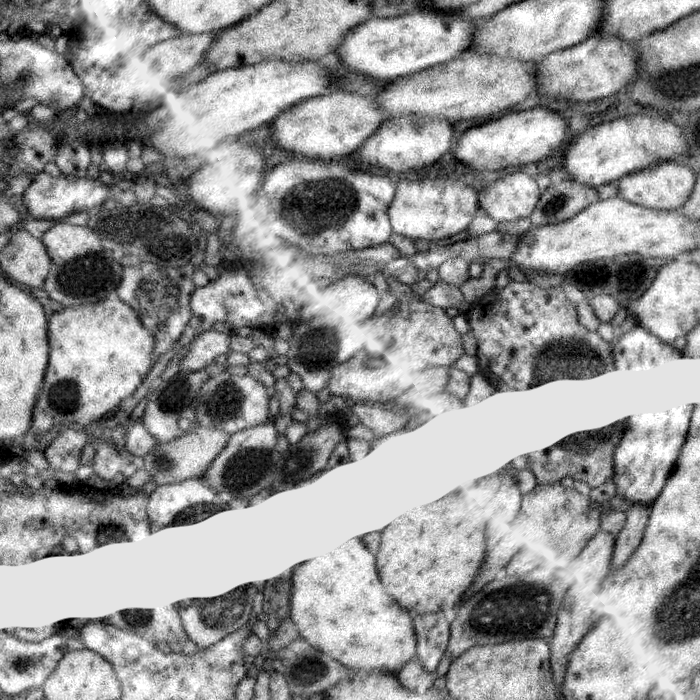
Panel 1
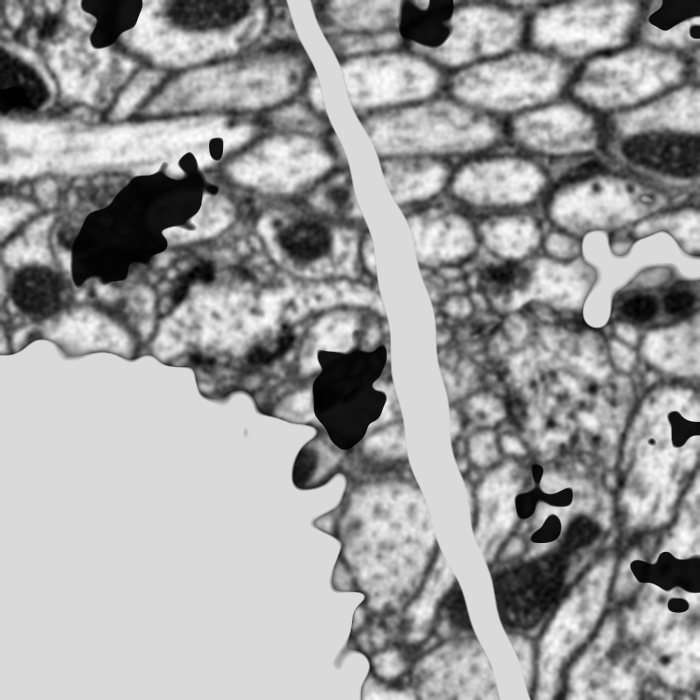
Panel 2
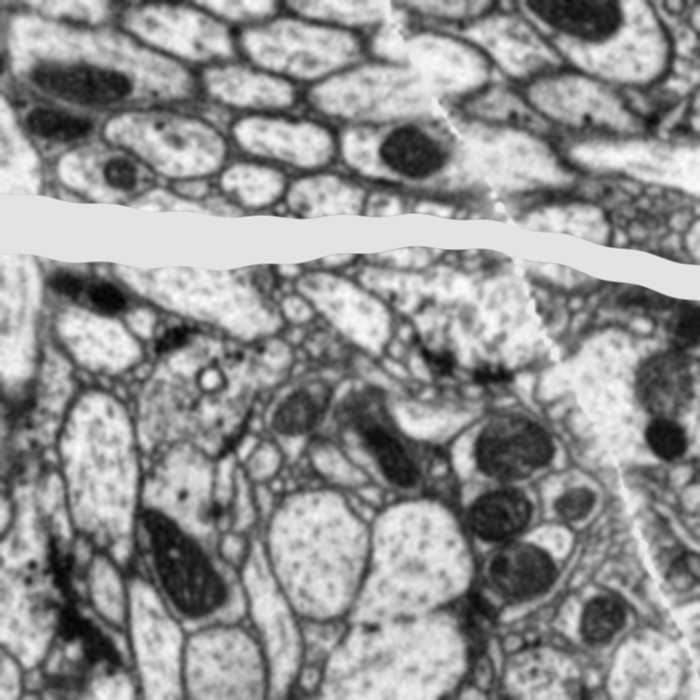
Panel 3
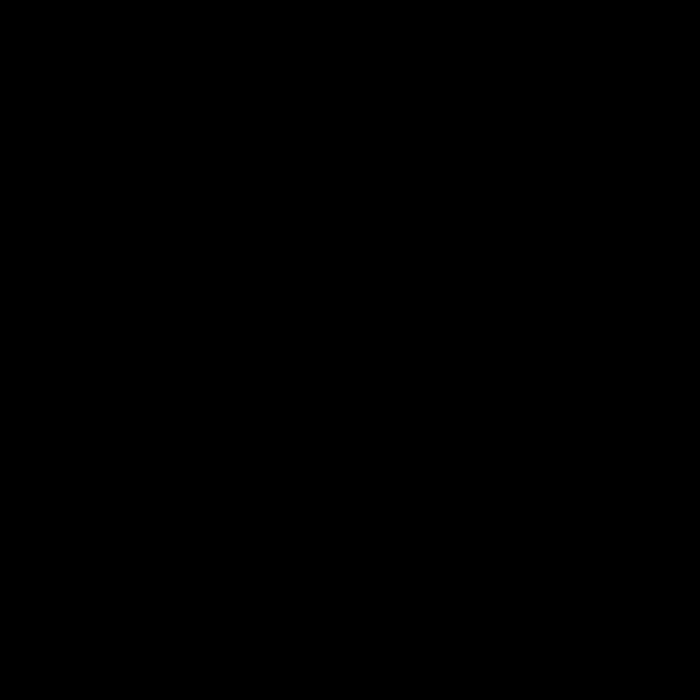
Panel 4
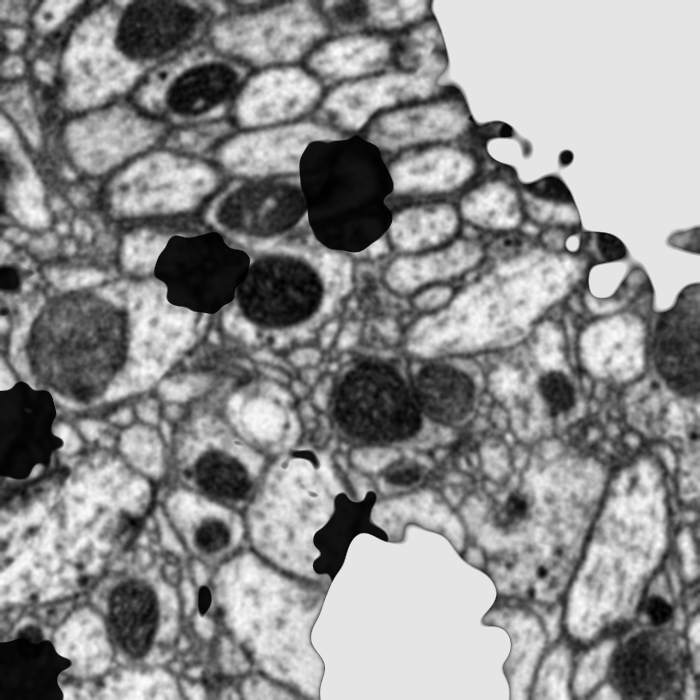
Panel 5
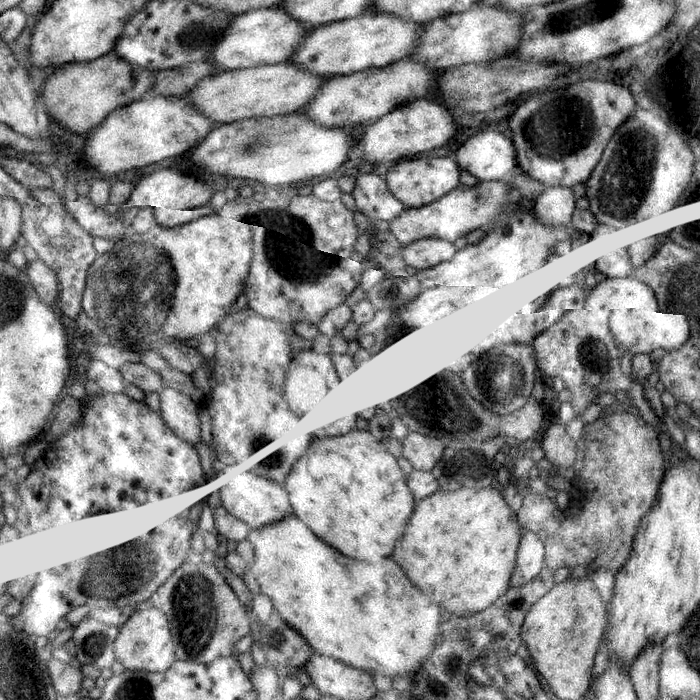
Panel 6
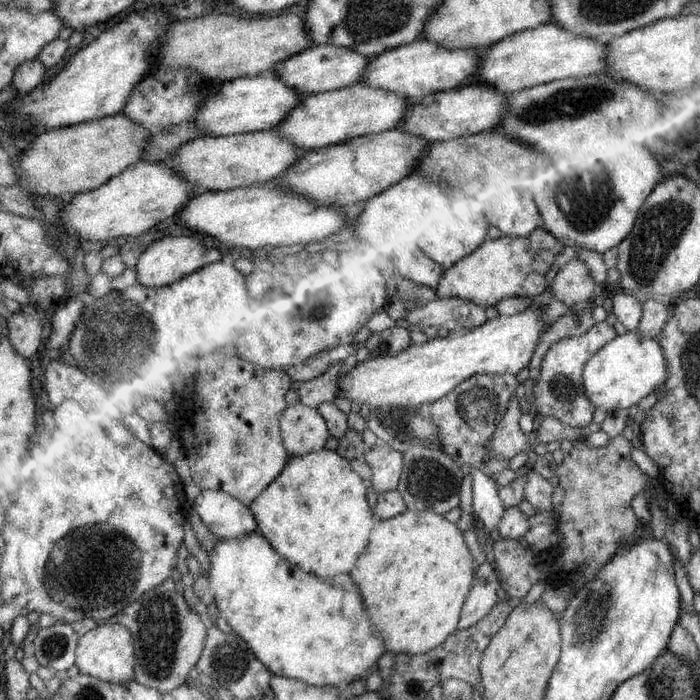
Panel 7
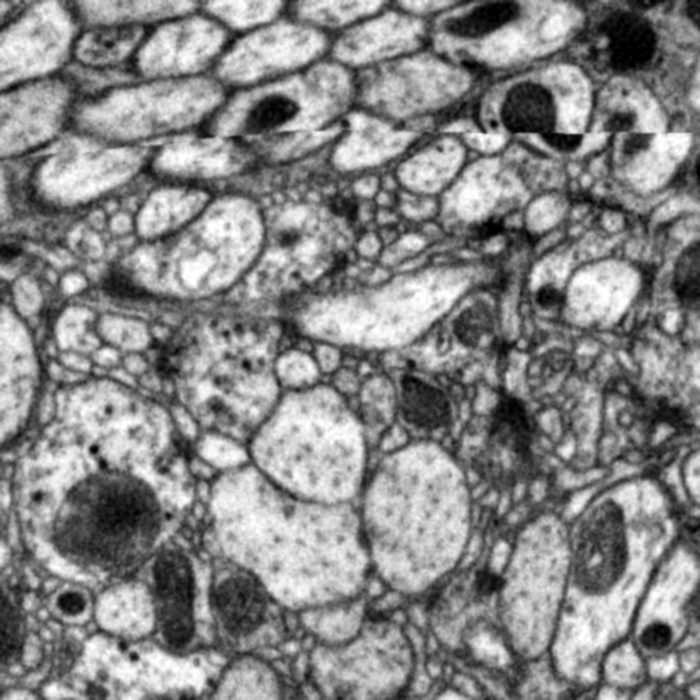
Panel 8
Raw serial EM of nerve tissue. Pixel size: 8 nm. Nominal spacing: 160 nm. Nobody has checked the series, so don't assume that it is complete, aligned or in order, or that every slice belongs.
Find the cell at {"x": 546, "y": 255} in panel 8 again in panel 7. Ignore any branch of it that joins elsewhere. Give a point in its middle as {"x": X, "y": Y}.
{"x": 559, "y": 391}

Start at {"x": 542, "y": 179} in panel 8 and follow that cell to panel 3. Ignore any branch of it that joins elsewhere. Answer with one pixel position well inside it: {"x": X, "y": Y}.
{"x": 362, "y": 320}

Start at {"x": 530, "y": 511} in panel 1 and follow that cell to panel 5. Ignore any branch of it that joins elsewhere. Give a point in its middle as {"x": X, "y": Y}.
{"x": 534, "y": 560}

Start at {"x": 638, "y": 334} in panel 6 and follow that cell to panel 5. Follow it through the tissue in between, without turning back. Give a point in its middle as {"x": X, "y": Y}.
{"x": 613, "y": 350}

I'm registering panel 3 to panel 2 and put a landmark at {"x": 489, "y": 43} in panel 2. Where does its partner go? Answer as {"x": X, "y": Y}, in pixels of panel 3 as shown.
{"x": 283, "y": 3}

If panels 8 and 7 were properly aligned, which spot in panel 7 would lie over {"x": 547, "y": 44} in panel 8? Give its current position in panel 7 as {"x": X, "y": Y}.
{"x": 586, "y": 140}

